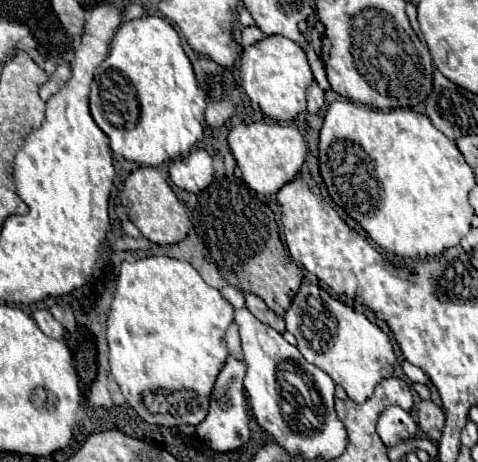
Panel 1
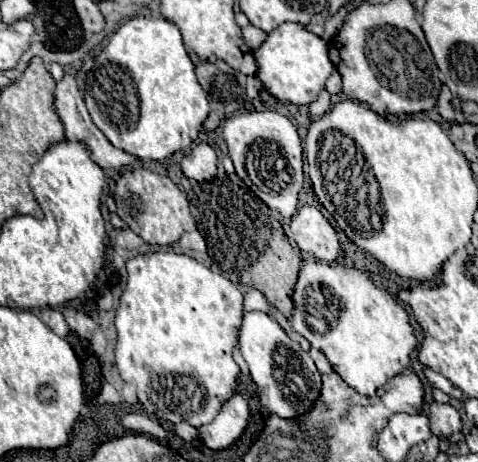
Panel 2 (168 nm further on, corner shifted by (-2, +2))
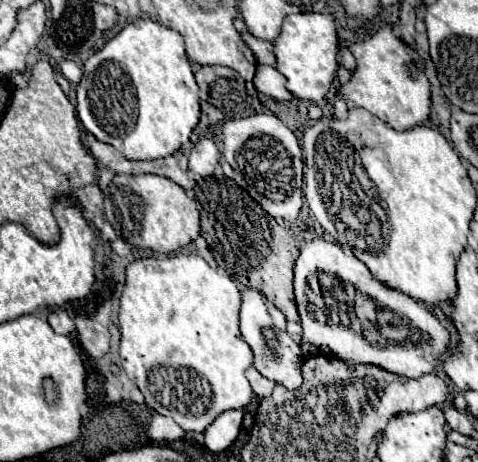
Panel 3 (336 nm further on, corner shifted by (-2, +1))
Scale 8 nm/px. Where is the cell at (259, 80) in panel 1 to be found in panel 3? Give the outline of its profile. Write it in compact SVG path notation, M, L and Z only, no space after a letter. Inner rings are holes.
M329 13L287 15L283 19L283 31L275 41L277 71L287 77L287 89L295 97L319 103L333 87L333 79L339 69L337 51L339 51L339 37L333 15Z

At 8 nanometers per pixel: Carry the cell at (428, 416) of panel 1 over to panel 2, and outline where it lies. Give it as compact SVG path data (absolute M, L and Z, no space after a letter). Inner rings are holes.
M433 402L429 406L429 428L439 438L449 438L451 434L461 430L459 412L451 404Z

